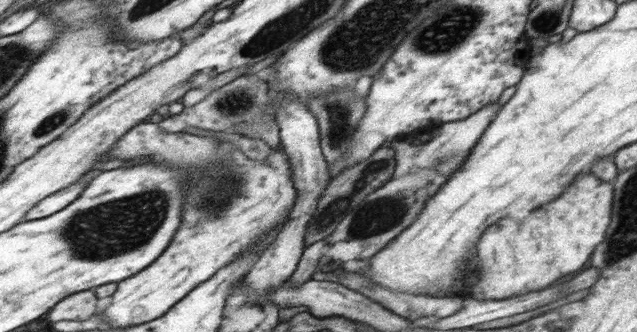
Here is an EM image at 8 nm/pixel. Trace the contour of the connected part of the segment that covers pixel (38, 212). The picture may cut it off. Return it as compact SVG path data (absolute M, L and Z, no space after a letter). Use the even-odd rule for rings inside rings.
M90 177L80 179L78 183L72 185L70 188L62 189L62 191L54 193L53 196L48 196L45 200L40 201L37 206L34 206L34 208L26 214L24 220L34 221L44 217L50 217L53 216L54 213L61 212L82 195L82 191L86 189L93 179L94 177L92 177L92 179L90 179Z

